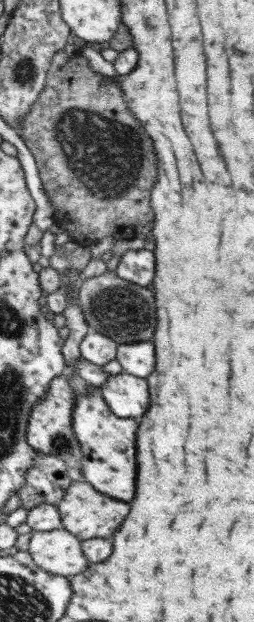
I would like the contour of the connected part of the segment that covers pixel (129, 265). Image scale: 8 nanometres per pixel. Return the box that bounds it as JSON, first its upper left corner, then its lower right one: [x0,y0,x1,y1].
[116,250,157,286]

